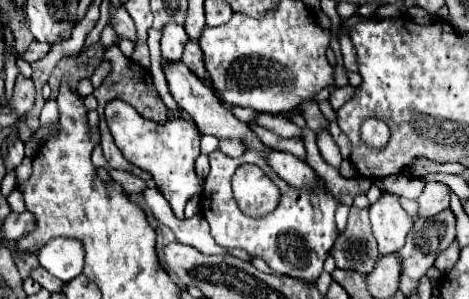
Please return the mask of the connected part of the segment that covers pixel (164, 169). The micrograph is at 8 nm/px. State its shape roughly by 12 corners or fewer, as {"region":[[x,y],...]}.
{"region":[[109,102],[123,156],[153,176],[181,220],[203,190],[195,122],[157,124]]}

